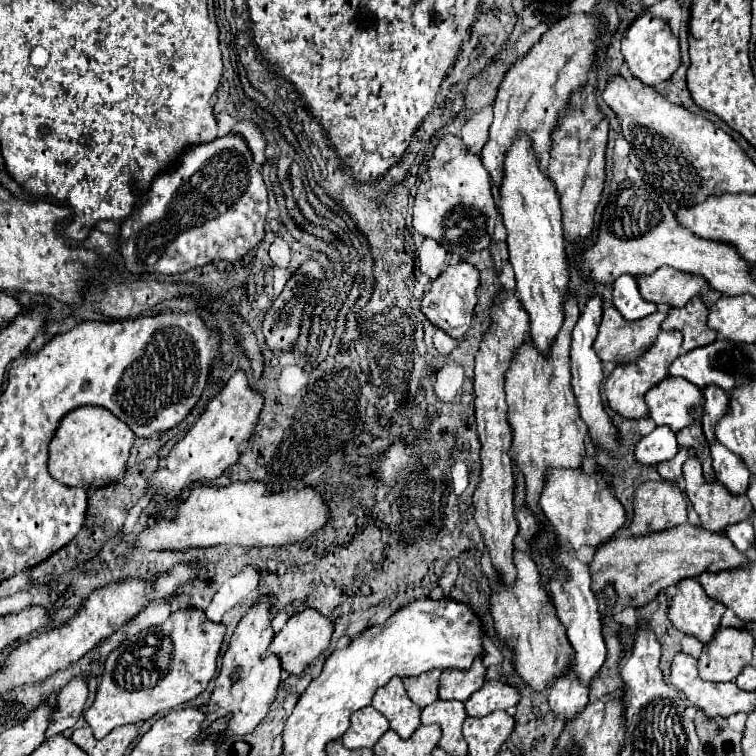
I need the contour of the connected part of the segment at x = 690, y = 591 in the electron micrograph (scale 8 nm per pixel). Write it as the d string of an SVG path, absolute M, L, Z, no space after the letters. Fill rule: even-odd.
M685 579L679 585L679 593L669 607L669 621L687 635L697 637L701 643L713 641L719 621L725 613L725 605L713 601L703 593L703 587L695 579Z

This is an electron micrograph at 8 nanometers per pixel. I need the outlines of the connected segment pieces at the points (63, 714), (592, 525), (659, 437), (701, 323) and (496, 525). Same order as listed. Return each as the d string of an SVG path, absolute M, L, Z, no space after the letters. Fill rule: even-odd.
M75 677L73 681L69 681L69 685L65 685L65 689L61 689L61 693L57 695L57 709L53 721L47 729L47 737L63 733L65 729L77 723L77 719L83 713L87 695L89 695L89 683L85 681L85 677Z
M551 469L547 473L547 485L541 493L541 509L551 521L559 541L571 549L579 549L583 545L599 547L609 541L627 519L623 505L615 499L601 475L573 469Z
M661 425L647 437L643 437L635 447L635 457L639 463L645 465L657 465L661 461L669 461L677 455L677 433L673 429Z
M693 297L685 307L671 307L667 319L661 323L661 329L681 331L685 353L717 339L717 331L707 327L707 307L699 297Z
M503 291L495 299L495 305L491 307L493 325L483 335L479 353L475 357L475 419L477 419L477 431L481 439L481 481L473 493L473 505L475 505L475 521L481 529L481 537L489 549L493 567L501 573L501 581L505 585L511 585L517 577L515 565L513 565L513 539L517 531L523 535L525 541L531 541L537 535L537 519L533 513L525 507L523 493L523 477L517 475L517 487L513 477L513 463L509 459L509 447L511 447L511 429L507 423L507 403L505 403L505 373L515 357L515 349L523 345L525 335L529 333L529 315L521 307L515 291ZM513 489L515 489L515 505L513 505ZM515 507L517 507L517 519L515 519Z

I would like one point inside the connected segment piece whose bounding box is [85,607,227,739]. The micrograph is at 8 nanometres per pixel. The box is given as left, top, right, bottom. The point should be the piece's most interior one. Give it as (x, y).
(134, 687)

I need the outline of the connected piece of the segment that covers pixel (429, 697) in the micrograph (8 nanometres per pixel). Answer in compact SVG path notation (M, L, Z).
M431 669L429 673L417 675L417 677L405 677L405 689L409 693L409 697L423 709L427 707L431 701L439 699L439 669Z

